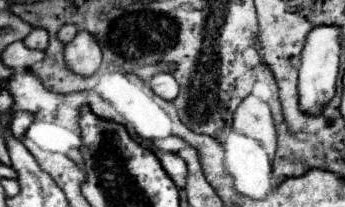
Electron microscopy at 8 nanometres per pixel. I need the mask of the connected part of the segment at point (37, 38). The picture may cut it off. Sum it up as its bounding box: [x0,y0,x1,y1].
[23,28,49,50]

